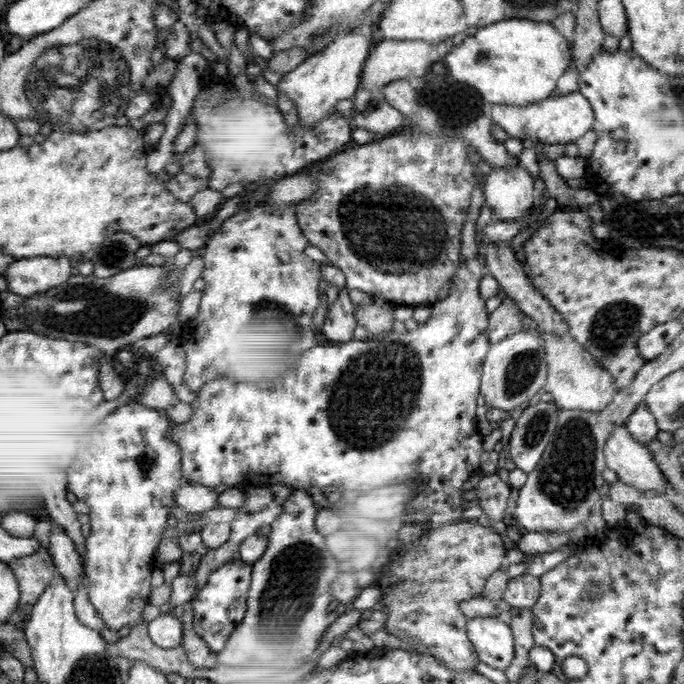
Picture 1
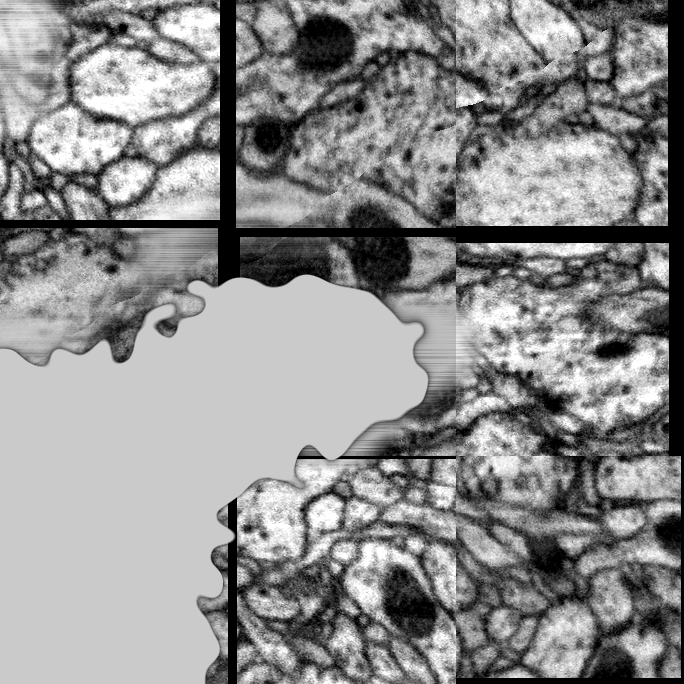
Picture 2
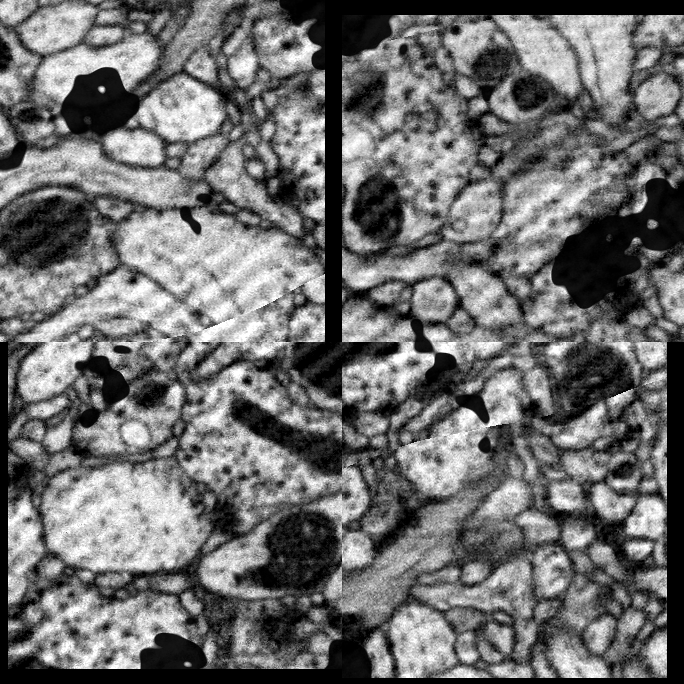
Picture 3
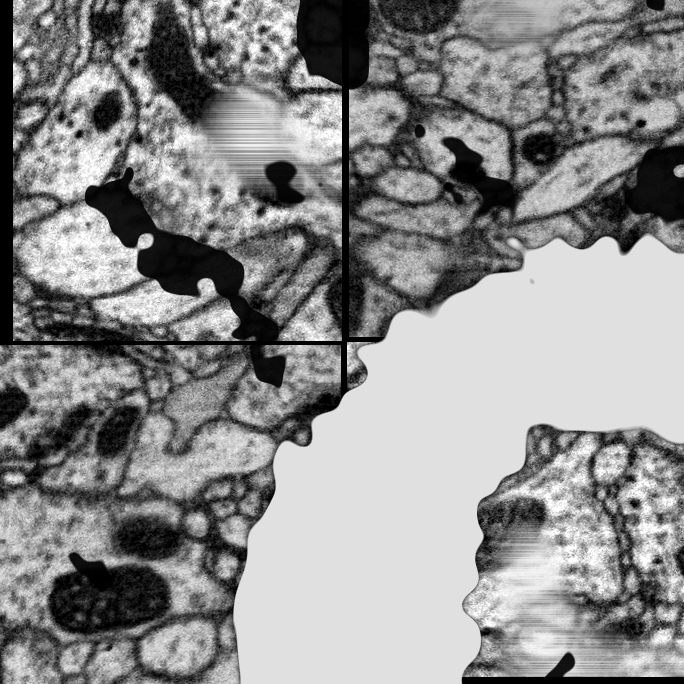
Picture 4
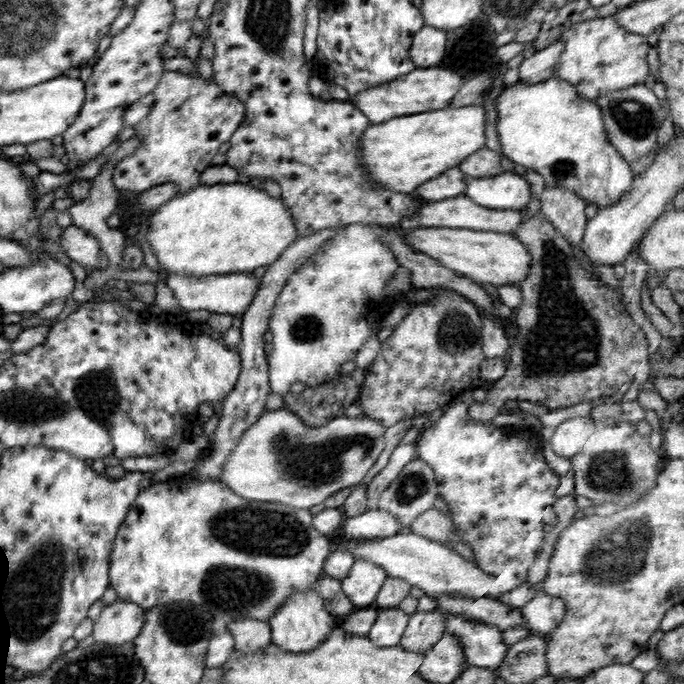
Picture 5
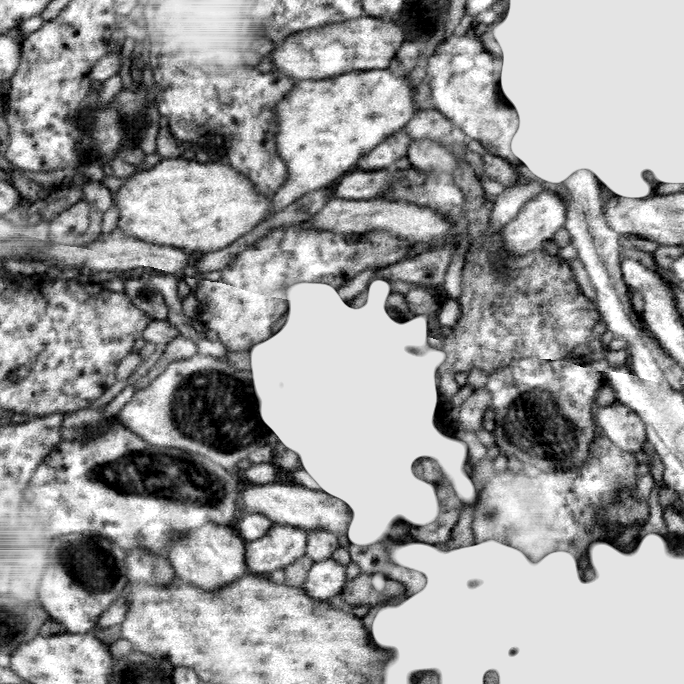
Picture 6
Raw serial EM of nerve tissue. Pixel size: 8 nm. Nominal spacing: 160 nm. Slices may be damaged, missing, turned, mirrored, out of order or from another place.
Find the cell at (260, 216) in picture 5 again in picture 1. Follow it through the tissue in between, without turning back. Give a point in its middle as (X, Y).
(61, 198)

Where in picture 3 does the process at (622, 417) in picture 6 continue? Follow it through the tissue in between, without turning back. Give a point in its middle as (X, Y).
(657, 98)

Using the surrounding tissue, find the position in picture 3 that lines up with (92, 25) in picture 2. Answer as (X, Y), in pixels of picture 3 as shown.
(167, 3)

